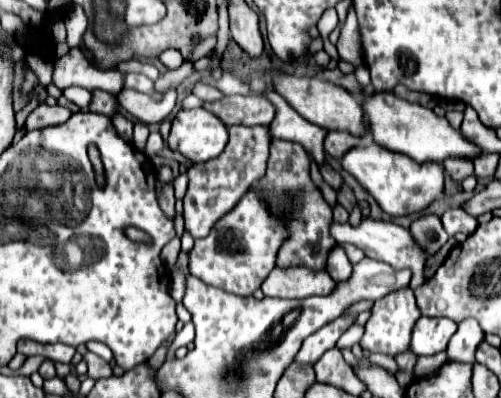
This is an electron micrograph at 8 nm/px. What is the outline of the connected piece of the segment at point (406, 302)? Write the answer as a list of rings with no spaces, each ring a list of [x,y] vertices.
[[[402,288],[402,290],[396,290],[392,294],[386,294],[384,298],[374,302],[372,314],[366,322],[364,336],[360,340],[360,346],[370,350],[370,352],[386,352],[390,356],[406,352],[410,348],[410,332],[412,332],[412,328],[420,316],[422,314],[416,306],[414,292],[410,288]]]

